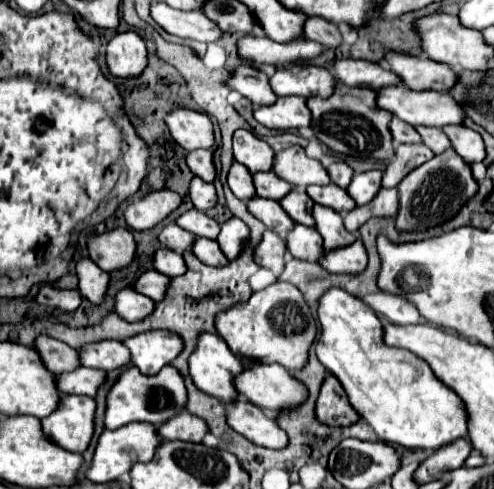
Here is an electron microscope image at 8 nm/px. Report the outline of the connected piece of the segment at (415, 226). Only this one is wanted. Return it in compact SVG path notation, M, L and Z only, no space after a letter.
M448 149L444 155L436 155L418 169L414 169L400 185L400 209L396 215L398 231L424 231L434 225L442 225L450 221L468 199L472 199L478 191L478 183L472 177L470 165L460 159L454 149Z

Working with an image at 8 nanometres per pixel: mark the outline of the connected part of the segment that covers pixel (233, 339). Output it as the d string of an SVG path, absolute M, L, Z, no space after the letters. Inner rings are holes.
M276 281L266 289L252 293L248 303L220 313L216 317L216 331L228 343L234 355L260 363L280 363L292 373L308 363L308 351L318 333L318 319L304 301L304 295L300 295L294 285ZM276 307L284 307L284 311L280 311L280 315L272 321L270 315L276 313Z

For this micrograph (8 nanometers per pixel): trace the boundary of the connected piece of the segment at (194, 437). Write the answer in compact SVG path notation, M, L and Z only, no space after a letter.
M184 413L184 415L176 415L170 421L166 421L158 433L164 439L180 439L180 441L190 441L190 443L202 443L202 439L208 435L208 425L204 423L204 419L192 415L192 413Z

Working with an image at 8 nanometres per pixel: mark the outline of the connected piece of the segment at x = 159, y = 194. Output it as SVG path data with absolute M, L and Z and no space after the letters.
M154 191L142 199L136 199L126 207L124 217L126 223L136 231L148 231L164 221L172 211L176 211L182 203L182 197L174 191Z

